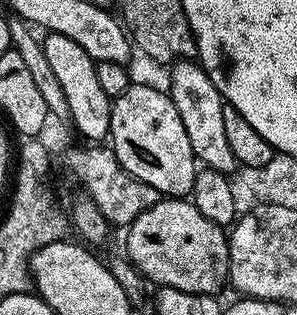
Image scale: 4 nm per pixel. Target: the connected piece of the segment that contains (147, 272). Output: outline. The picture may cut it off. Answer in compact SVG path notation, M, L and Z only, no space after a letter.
M163 198L151 210L143 210L139 218L135 218L127 226L129 232L125 236L125 252L129 260L150 280L154 286L174 287L175 290L186 291L193 295L218 295L221 287L229 281L229 237L226 229L220 224L211 222L195 210L192 202L185 198Z

